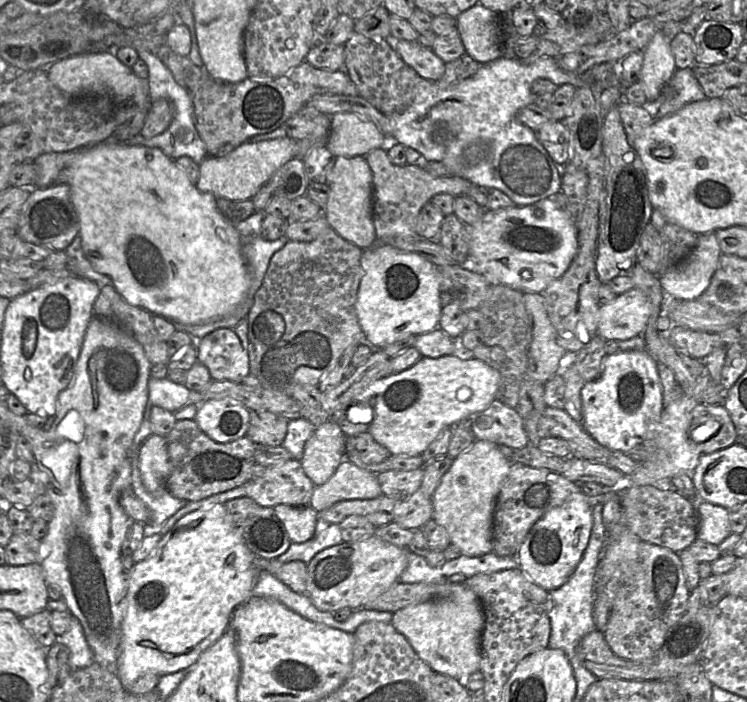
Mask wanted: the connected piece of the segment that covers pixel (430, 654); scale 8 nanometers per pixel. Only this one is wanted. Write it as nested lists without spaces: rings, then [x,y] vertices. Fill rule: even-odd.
[[[450,582],[445,585],[444,596],[397,610],[392,613],[391,622],[434,672],[453,677],[464,685],[467,676],[479,671],[485,614],[479,598],[464,582]]]

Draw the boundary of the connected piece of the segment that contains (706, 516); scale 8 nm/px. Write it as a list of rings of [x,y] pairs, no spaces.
[[[698,501],[696,512],[698,539],[718,545],[731,533],[727,509],[709,502]]]

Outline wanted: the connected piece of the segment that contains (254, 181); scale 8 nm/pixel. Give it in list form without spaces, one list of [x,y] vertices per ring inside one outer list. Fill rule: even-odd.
[[[288,136],[259,142],[245,142],[223,157],[207,156],[199,166],[195,186],[201,192],[231,202],[251,199],[261,186],[286,162],[297,156],[298,141]]]

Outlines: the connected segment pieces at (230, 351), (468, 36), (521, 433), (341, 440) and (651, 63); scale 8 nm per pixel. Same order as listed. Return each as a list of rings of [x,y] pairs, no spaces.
[[[221,328],[196,341],[197,362],[208,369],[213,381],[240,383],[250,373],[247,352],[234,329]]]
[[[477,3],[455,18],[455,27],[468,54],[485,64],[505,55],[504,14]]]
[[[494,399],[489,406],[469,417],[476,440],[486,440],[512,449],[528,446],[522,418],[516,410]]]
[[[332,419],[315,427],[305,442],[301,464],[315,486],[325,483],[345,459],[347,436]]]
[[[658,31],[643,49],[640,81],[648,101],[658,98],[677,69],[670,40],[667,33]]]

